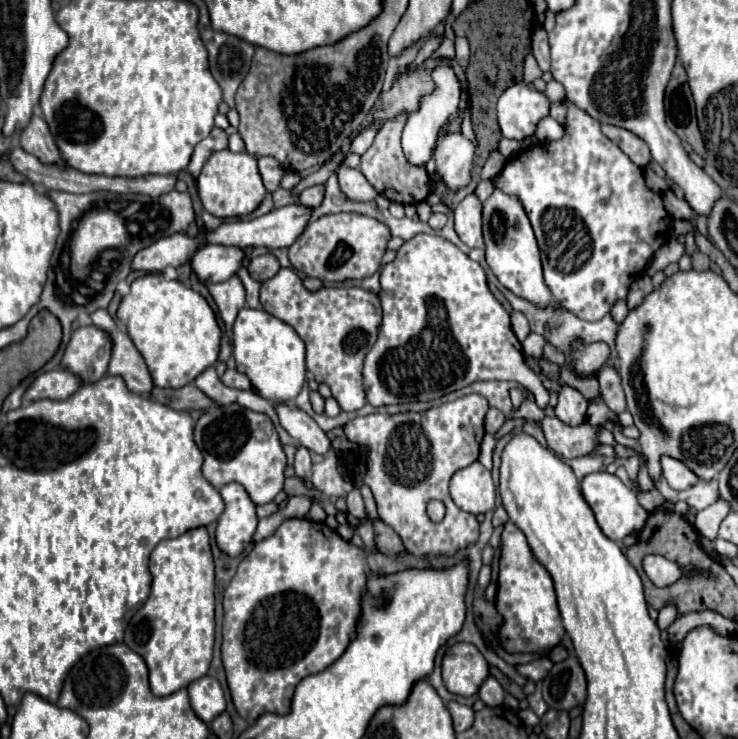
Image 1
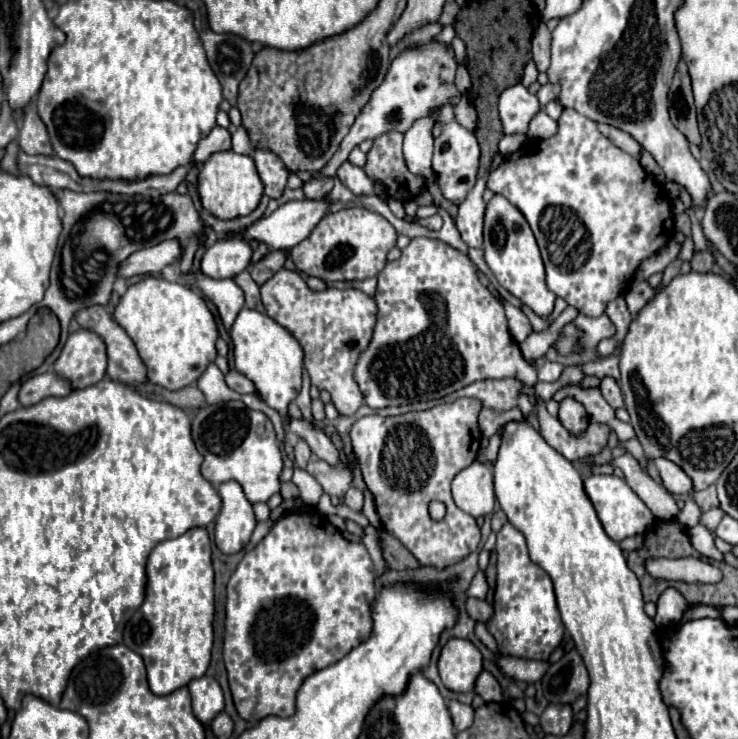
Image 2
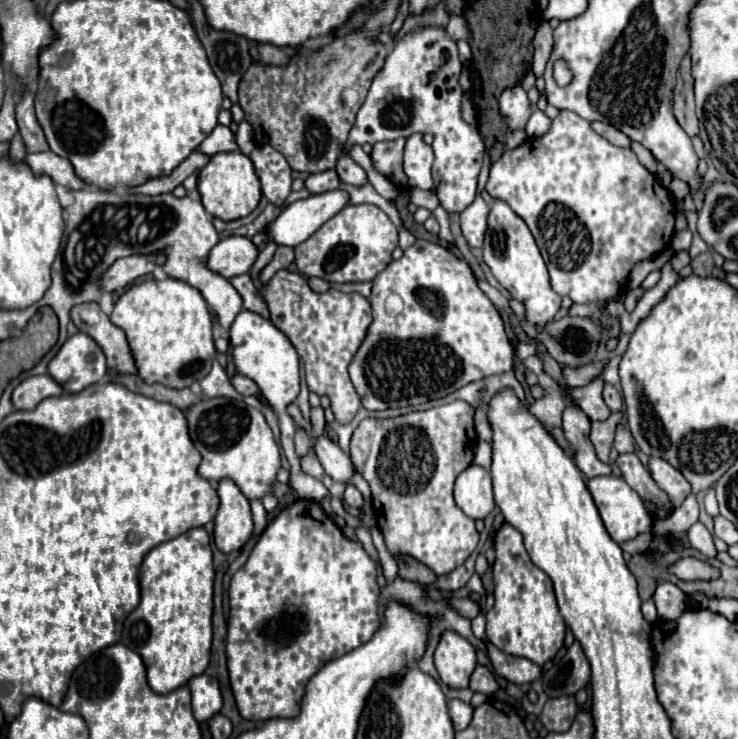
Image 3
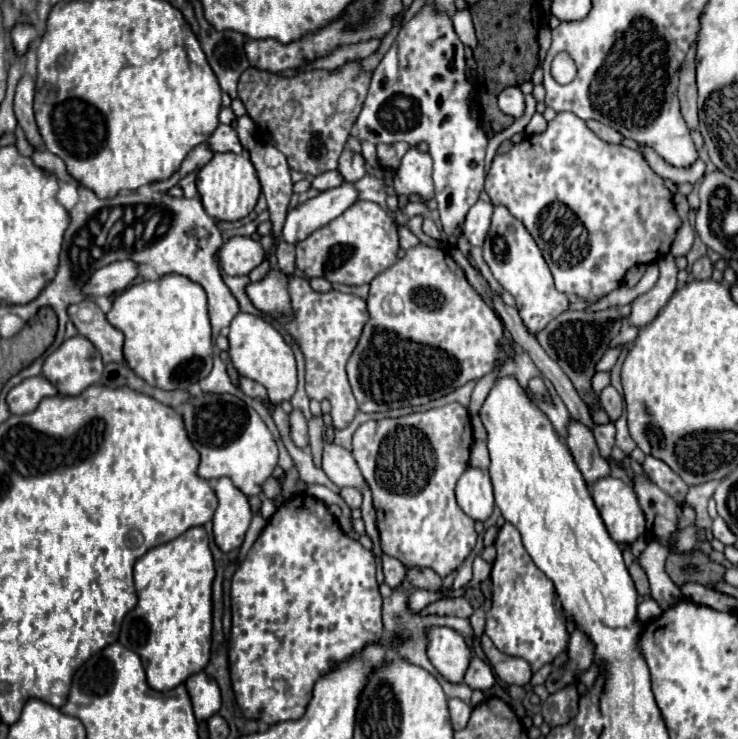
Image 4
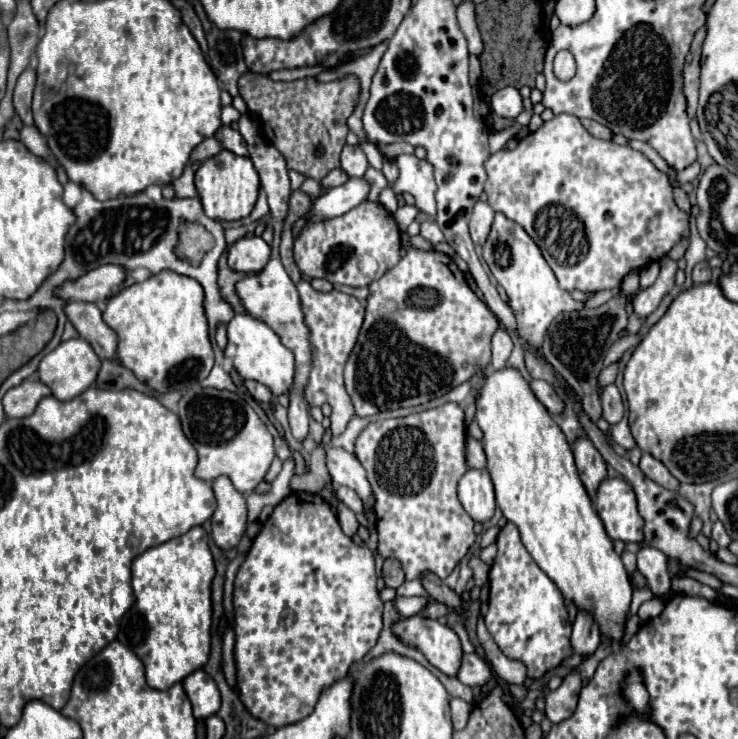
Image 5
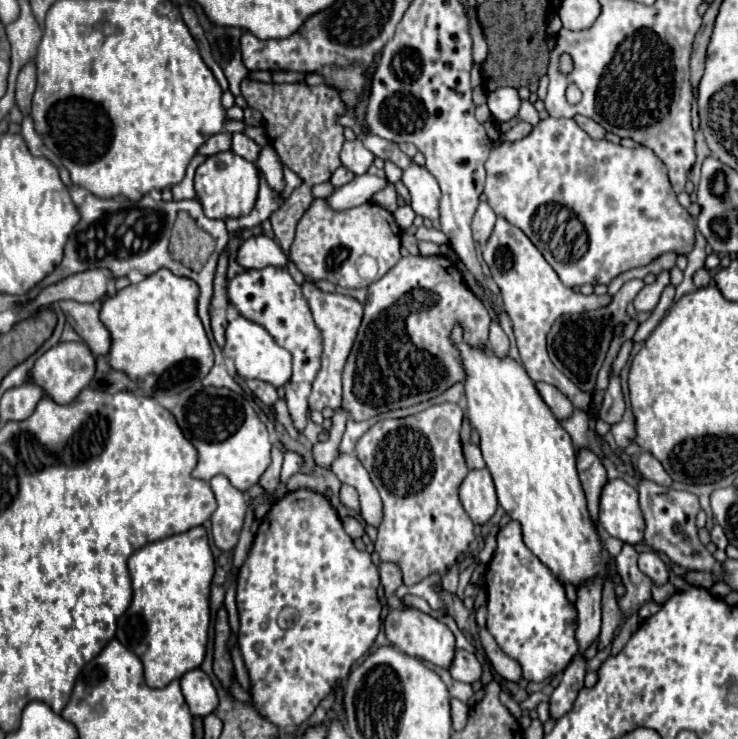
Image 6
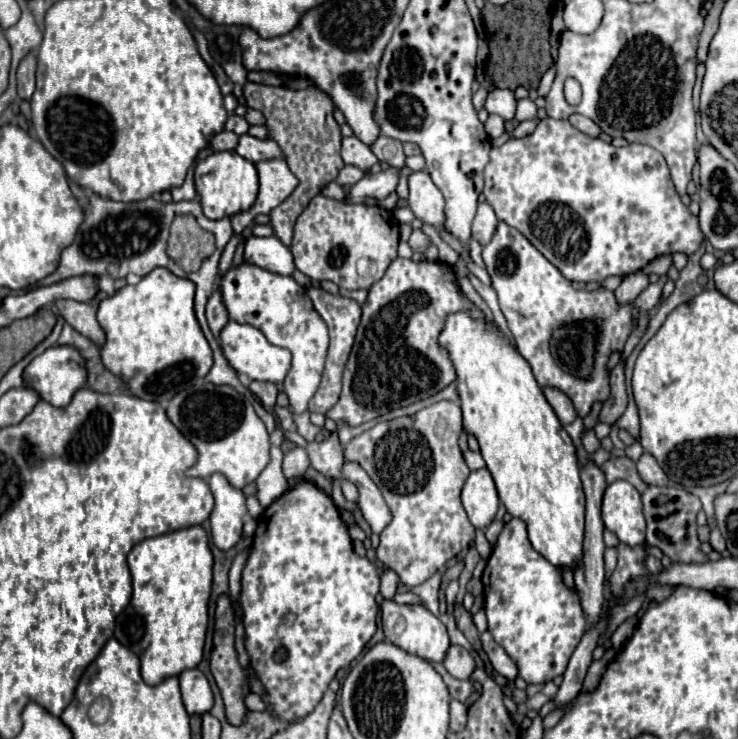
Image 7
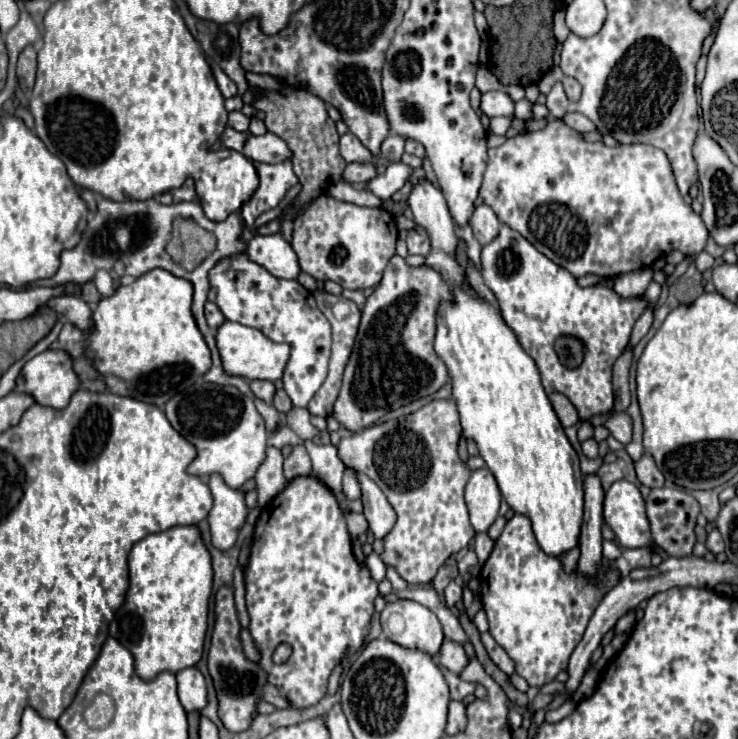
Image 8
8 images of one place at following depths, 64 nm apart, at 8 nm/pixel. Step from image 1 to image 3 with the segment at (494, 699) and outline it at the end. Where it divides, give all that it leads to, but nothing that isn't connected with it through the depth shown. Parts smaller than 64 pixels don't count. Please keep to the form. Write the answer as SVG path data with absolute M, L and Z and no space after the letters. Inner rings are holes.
M476 664L474 672L472 672L472 676L470 676L468 688L474 690L474 692L482 692L482 694L486 694L486 696L492 696L492 694L498 690L498 684L496 684L492 672L490 672L486 666Z

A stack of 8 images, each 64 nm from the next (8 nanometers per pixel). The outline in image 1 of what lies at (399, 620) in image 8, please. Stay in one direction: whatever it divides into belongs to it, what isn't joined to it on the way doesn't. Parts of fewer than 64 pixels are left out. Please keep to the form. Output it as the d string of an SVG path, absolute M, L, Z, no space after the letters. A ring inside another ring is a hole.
M458 642L450 646L442 660L442 680L452 694L474 696L488 678L488 662L474 644Z

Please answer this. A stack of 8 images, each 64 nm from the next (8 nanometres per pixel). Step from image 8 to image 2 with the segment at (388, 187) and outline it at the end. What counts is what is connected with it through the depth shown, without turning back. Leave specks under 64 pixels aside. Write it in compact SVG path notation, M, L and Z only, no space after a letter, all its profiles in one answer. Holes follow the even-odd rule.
M328 196L324 200L296 200L296 202L286 202L282 204L276 212L272 212L270 216L254 222L252 226L248 226L244 230L244 238L246 240L258 240L258 242L264 242L270 250L278 250L278 248L286 248L290 250L292 246L300 244L304 238L310 236L312 228L316 228L316 224L328 214L328 208L330 208L330 202Z

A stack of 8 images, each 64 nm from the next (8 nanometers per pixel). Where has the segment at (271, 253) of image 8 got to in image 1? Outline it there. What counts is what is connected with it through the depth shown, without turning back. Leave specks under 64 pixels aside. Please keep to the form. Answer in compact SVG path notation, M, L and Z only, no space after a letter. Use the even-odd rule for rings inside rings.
M208 244L192 256L192 270L198 274L202 284L224 282L232 278L244 260L244 250L238 246Z

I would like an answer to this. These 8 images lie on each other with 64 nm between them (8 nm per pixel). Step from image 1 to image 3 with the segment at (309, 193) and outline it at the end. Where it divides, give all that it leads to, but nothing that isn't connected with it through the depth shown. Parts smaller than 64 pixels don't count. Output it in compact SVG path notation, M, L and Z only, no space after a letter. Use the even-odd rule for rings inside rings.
M326 170L326 172L318 172L318 174L310 174L306 178L306 188L312 194L322 194L328 190L336 190L340 186L340 178L334 170Z

